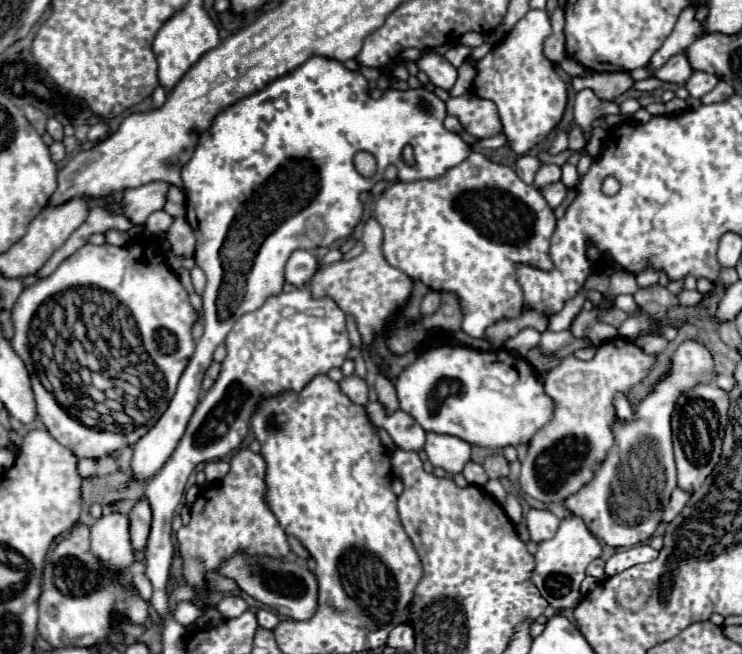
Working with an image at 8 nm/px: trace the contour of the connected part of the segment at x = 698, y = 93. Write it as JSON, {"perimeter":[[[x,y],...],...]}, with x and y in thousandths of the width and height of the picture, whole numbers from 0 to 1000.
{"perimeter":[[[937,109],[934,118],[929,118],[929,124],[923,127],[923,133],[929,136],[931,148],[947,148],[950,142],[956,142],[964,130],[966,130],[966,118],[956,115],[956,112],[947,112],[947,109]]]}

